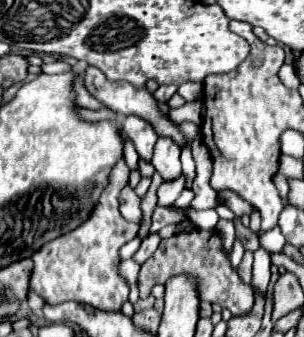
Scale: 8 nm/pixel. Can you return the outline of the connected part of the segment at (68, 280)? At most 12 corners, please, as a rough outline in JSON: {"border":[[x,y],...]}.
{"border":[[125,159],[91,217],[31,259],[45,303],[121,311],[119,249],[139,231],[119,213]]}

